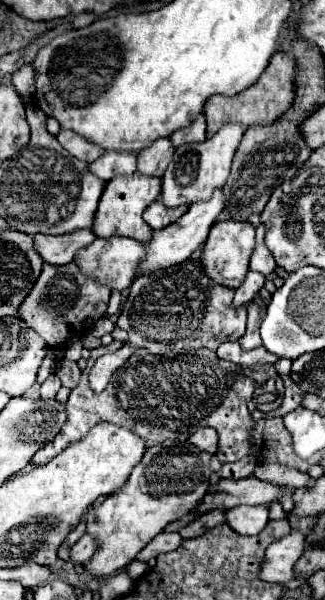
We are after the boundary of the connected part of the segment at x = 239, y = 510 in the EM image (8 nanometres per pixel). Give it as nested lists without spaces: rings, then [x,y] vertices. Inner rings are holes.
[[[237,505],[227,511],[227,525],[239,535],[261,533],[267,521],[269,521],[267,505]]]

